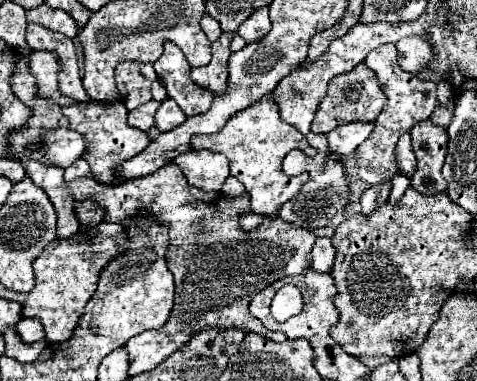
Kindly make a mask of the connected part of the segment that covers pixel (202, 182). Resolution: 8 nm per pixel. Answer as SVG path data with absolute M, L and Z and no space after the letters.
M188 151L178 155L174 163L182 169L188 183L202 191L220 191L230 175L228 159L212 151Z

